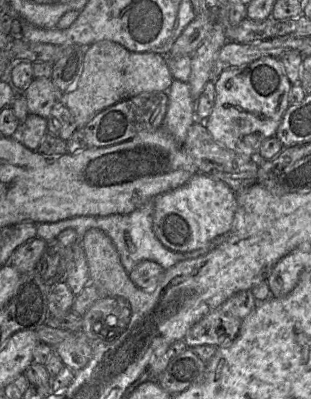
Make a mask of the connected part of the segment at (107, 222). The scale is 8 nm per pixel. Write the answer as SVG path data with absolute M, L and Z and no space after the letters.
M155 198L149 200L129 214L112 214L108 216L78 216L55 222L40 223L37 225L37 236L48 242L57 238L61 231L67 228L72 228L77 232L79 239L82 239L89 229L98 228L104 231L112 239L120 256L121 263L128 273L130 273L139 262L146 260L157 262L166 271L180 261L193 259L208 254L226 241L229 237L229 232L227 232L221 236L218 236L209 244L200 249L191 252L173 251L164 246L154 233L153 217L155 212L155 202Z

